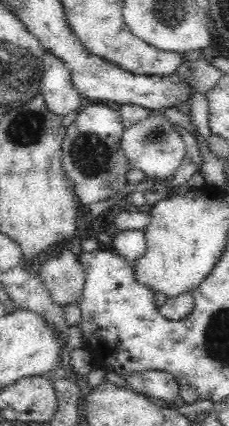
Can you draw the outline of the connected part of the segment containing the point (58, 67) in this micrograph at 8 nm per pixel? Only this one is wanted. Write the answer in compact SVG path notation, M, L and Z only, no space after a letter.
M43 51L43 77L39 95L50 112L68 117L78 112L86 104L74 88L70 70L66 63L54 54Z

